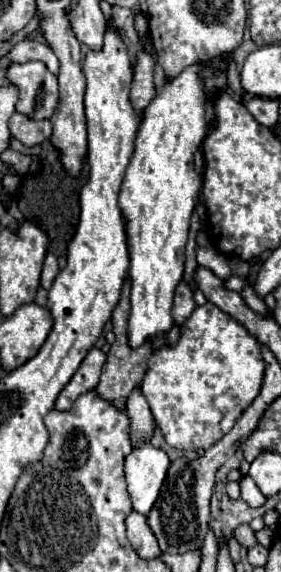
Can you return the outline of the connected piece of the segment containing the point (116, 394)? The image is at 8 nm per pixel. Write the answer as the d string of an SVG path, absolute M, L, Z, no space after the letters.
M126 277L124 285L122 285L122 295L120 295L120 301L116 305L116 309L112 311L112 323L114 323L114 333L116 333L116 341L112 343L110 347L110 353L108 353L108 359L106 359L106 365L102 369L102 375L100 375L100 383L96 387L96 391L100 393L102 399L108 399L112 401L116 407L124 409L124 403L130 395L130 391L138 385L142 385L142 377L144 377L144 371L146 371L146 365L148 365L148 359L150 359L150 353L152 353L152 343L146 341L144 345L132 349L128 345L128 313L130 313L130 277Z

